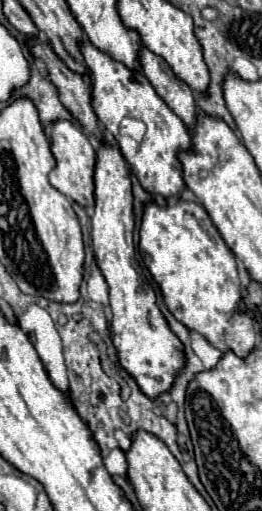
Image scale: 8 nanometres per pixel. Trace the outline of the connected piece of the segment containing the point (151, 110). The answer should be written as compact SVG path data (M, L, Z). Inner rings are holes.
M87 39L81 45L81 53L85 57L87 67L91 69L91 89L93 89L93 109L101 121L101 125L117 139L119 123L125 117L135 117L145 123L147 133L137 149L137 155L131 159L131 171L139 179L141 187L151 195L163 195L165 199L179 197L185 187L183 167L179 161L179 153L191 149L191 133L185 123L167 107L167 103L157 95L153 85L145 79L141 71L129 71L123 63L111 59L97 47L93 47Z

